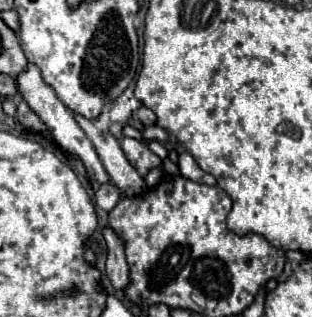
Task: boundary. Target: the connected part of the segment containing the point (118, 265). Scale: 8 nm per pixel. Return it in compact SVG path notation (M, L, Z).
M104 229L104 239L108 245L108 257L106 257L106 275L116 291L124 291L130 285L130 269L124 259L124 245L122 239L110 229Z

